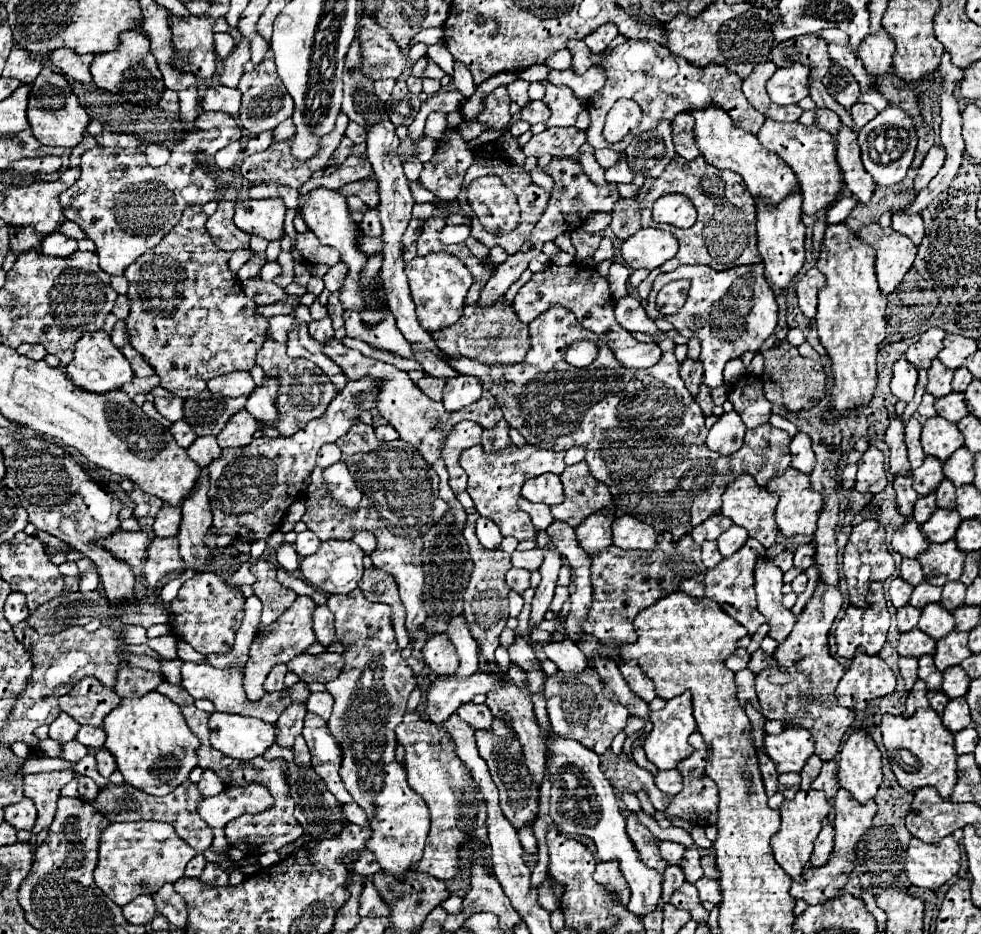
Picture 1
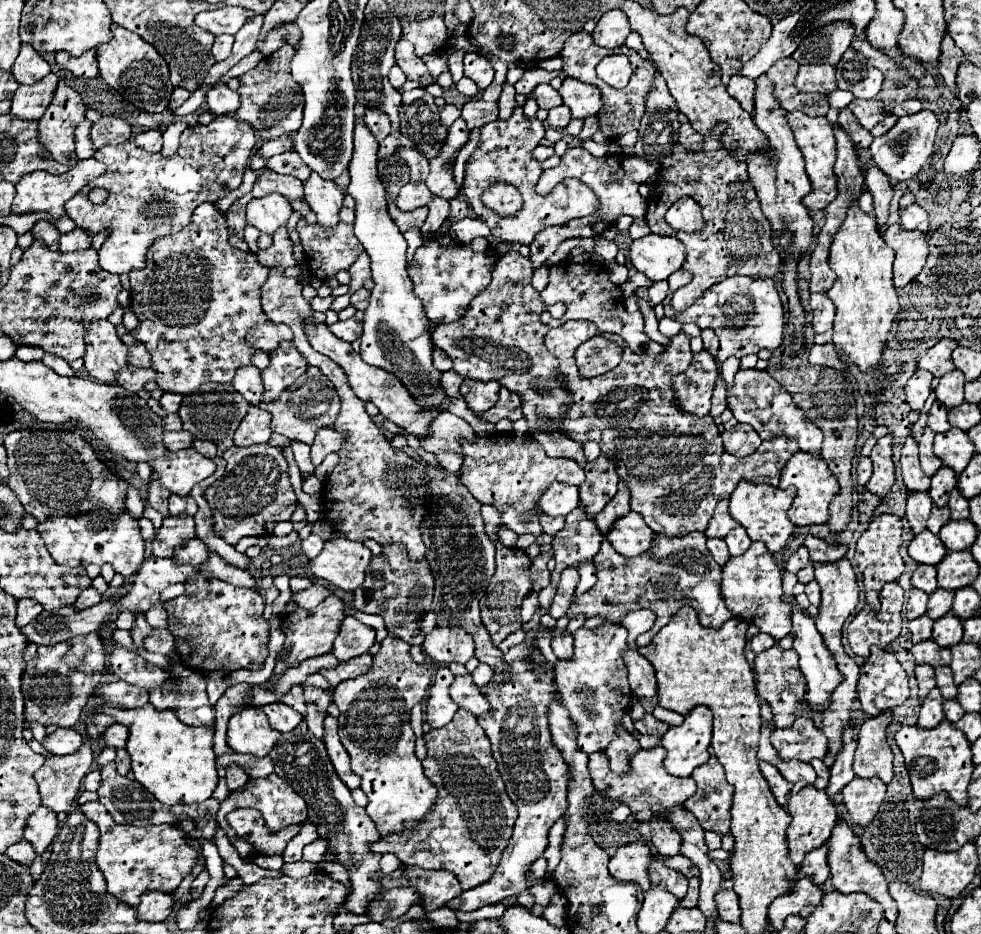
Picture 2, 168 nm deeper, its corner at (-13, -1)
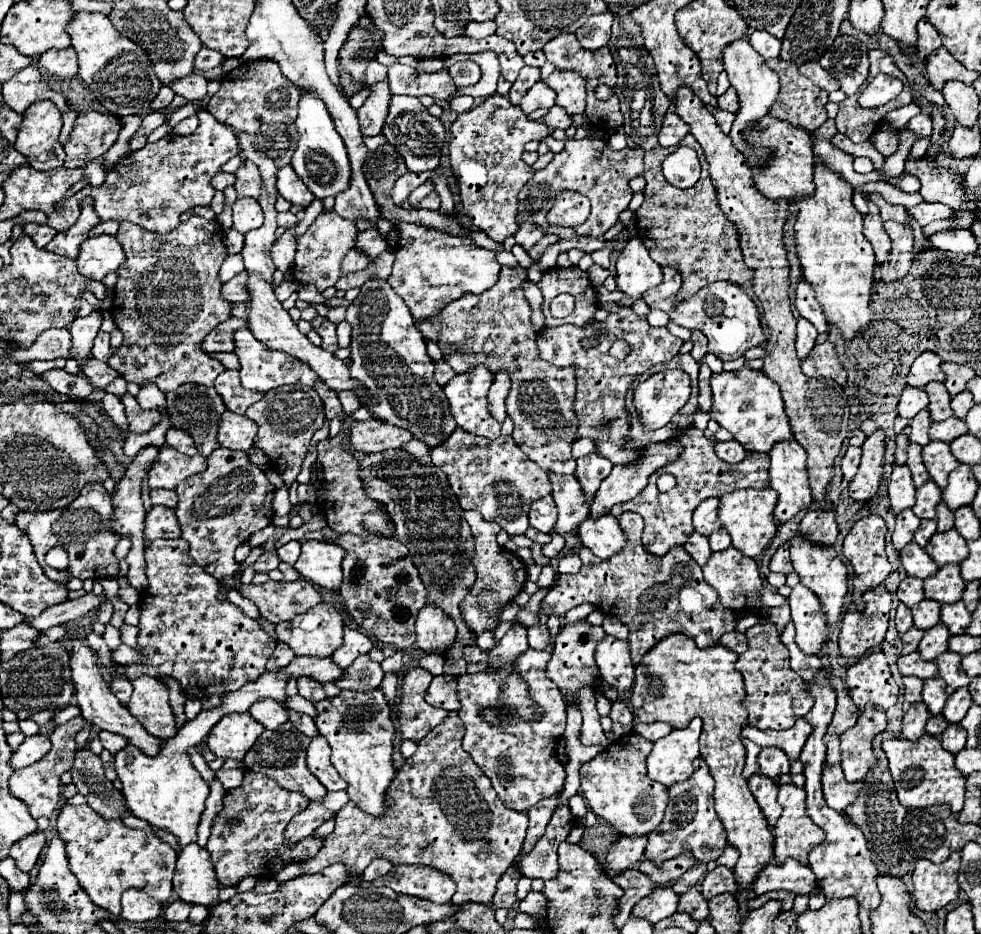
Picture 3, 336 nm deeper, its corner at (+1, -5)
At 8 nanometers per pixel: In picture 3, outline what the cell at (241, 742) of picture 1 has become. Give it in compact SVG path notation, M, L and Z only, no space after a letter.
M230 713L210 731L206 745L216 757L242 761L262 731L264 725L258 723L250 713Z

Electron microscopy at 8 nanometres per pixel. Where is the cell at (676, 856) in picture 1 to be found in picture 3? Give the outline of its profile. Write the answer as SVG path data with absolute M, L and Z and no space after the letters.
M626 735L580 767L580 789L588 807L626 837L650 835L662 823L668 805L668 787L654 783L646 773L650 751L652 741L640 735Z

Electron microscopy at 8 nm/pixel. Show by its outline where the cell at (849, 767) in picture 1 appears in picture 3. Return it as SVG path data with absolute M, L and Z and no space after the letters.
M866 707L866 711L858 717L858 723L850 727L840 737L840 755L842 769L846 781L856 783L866 777L870 767L874 767L876 757L872 751L872 739L876 733L886 729L886 715L874 707Z

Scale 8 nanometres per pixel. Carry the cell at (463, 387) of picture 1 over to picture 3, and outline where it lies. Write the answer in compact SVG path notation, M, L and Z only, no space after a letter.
M476 367L474 371L456 375L446 387L444 393L450 403L450 413L456 423L472 433L488 439L500 437L500 425L496 419L490 419L486 409L486 393L494 375L486 367Z

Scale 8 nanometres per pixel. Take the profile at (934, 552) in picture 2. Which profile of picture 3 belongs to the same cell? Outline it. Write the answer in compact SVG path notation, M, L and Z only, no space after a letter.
M914 541L910 545L906 545L902 551L900 551L900 559L902 559L902 565L906 569L906 573L910 577L920 577L920 579L926 579L930 575L934 575L934 571L938 571L938 565L930 559L930 555L918 547Z

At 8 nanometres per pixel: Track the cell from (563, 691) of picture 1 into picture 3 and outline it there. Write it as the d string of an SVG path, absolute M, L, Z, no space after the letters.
M586 619L582 621L576 621L576 623L570 623L570 625L564 625L562 631L556 635L554 639L554 653L552 653L552 659L548 661L548 667L546 667L546 675L548 679L552 679L564 701L566 703L580 703L578 701L578 691L580 687L590 687L592 691L600 691L598 689L598 665L596 665L596 659L594 659L594 653L596 653L596 647L598 643L606 637L604 629L602 627L594 627L590 625Z

